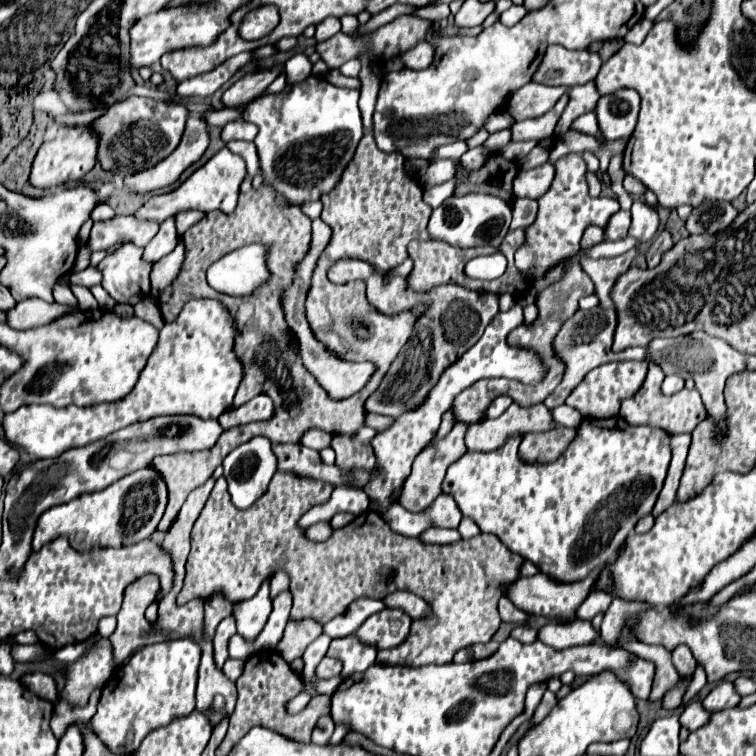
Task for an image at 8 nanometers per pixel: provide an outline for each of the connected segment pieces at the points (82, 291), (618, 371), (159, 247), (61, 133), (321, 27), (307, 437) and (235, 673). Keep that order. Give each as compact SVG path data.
M70 286L70 288L74 292L74 296L78 298L78 304L82 310L96 310L98 308L98 302L88 288L80 288L80 286Z
M610 362L604 366L594 368L588 372L588 376L582 380L578 388L568 396L566 404L576 408L584 418L610 418L620 412L622 400L628 396L634 396L640 390L640 384L644 384L644 376L648 372L648 364L644 362Z
M170 216L170 220L164 220L160 224L158 234L146 246L144 260L158 262L162 256L170 254L174 250L174 246L176 246L176 222L174 222L174 216Z
M60 126L56 138L50 142L44 142L40 146L40 150L32 162L30 184L34 188L50 190L56 186L78 182L96 164L96 146L98 146L98 138L88 126L86 128L84 126Z
M332 16L332 18L322 20L322 22L316 26L314 38L316 38L318 42L322 42L322 40L328 40L330 36L334 36L334 34L338 34L338 32L340 32L340 20L336 20L336 18Z
M314 428L314 430L308 430L308 432L302 436L300 444L304 444L304 446L312 446L314 450L322 450L322 448L330 446L330 440L332 440L332 436L328 436L326 432Z
M236 659L227 660L224 664L224 668L222 668L222 672L226 674L226 678L230 678L232 682L236 680L236 678L240 678L243 667L244 667L244 661L239 661Z

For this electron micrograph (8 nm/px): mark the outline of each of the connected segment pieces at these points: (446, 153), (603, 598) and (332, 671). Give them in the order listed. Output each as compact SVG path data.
M456 140L456 142L452 142L452 144L444 144L444 146L436 148L436 152L434 152L434 156L432 156L430 162L440 160L440 158L452 158L452 160L456 160L456 158L460 158L466 150L468 150L466 142L464 142L464 140Z
M592 592L582 606L578 608L578 618L580 620L592 620L596 614L606 614L606 610L612 604L612 596L608 596L608 592Z
M322 658L322 662L316 668L316 676L318 678L332 678L338 676L342 670L342 662L334 660L334 658Z

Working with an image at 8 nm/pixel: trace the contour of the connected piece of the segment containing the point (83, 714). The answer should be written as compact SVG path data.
M100 690L96 694L92 694L90 704L86 704L84 708L70 708L66 702L60 702L60 706L54 708L54 716L52 716L52 732L60 738L68 726L76 720L90 720L90 716L96 712L96 704L98 704L98 696Z

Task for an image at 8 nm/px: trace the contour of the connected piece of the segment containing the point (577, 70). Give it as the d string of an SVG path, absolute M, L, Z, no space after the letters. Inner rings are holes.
M552 44L532 76L532 82L550 86L578 86L596 78L602 62L596 52L590 50L568 50L564 46Z

